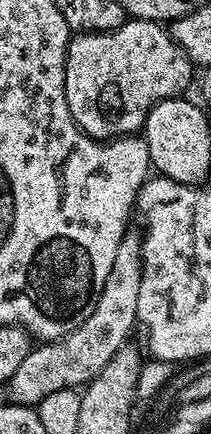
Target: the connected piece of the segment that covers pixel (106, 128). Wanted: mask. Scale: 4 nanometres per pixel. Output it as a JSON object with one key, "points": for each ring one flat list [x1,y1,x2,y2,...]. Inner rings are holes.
{"points":[[129,17,121,26,113,30,102,30,90,34,77,33,69,41,64,71,66,72,66,104,70,108,70,116,74,116,74,120,78,124,78,128,82,128,82,132,86,132,91,138,111,140,113,138,126,138,139,135,144,129,146,116,150,112,150,108,154,108,154,104,158,104,167,98,179,98,187,91,184,89,192,82,194,67,192,61,184,55,180,45,172,38,171,33,161,23]]}

